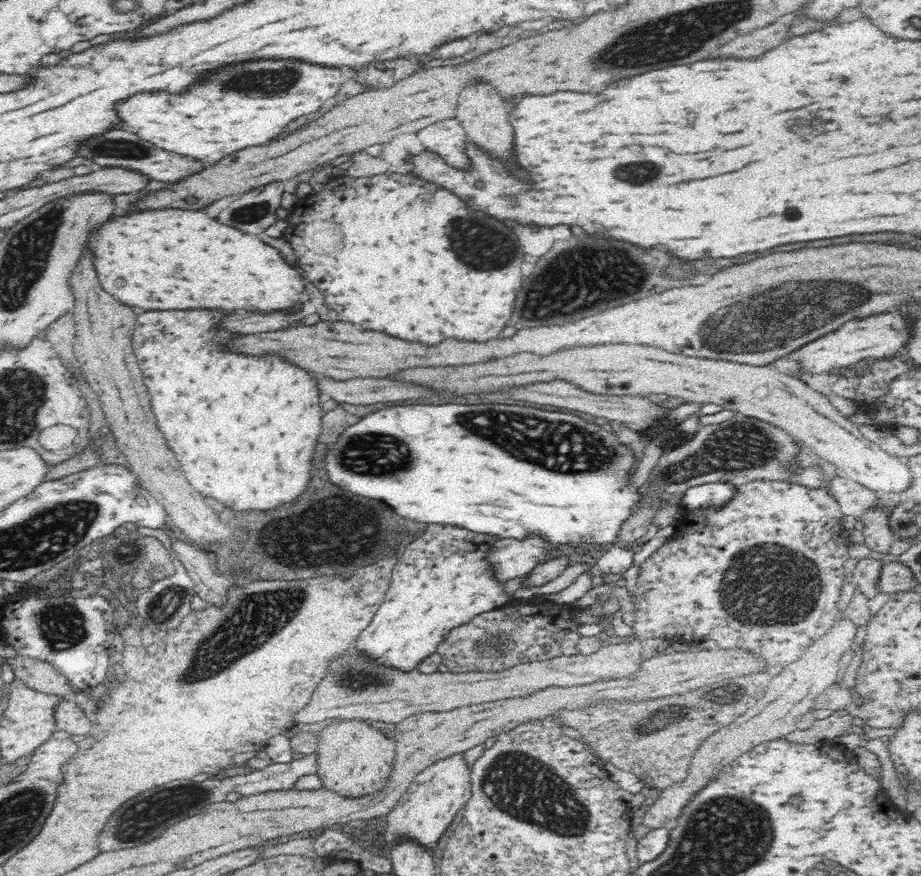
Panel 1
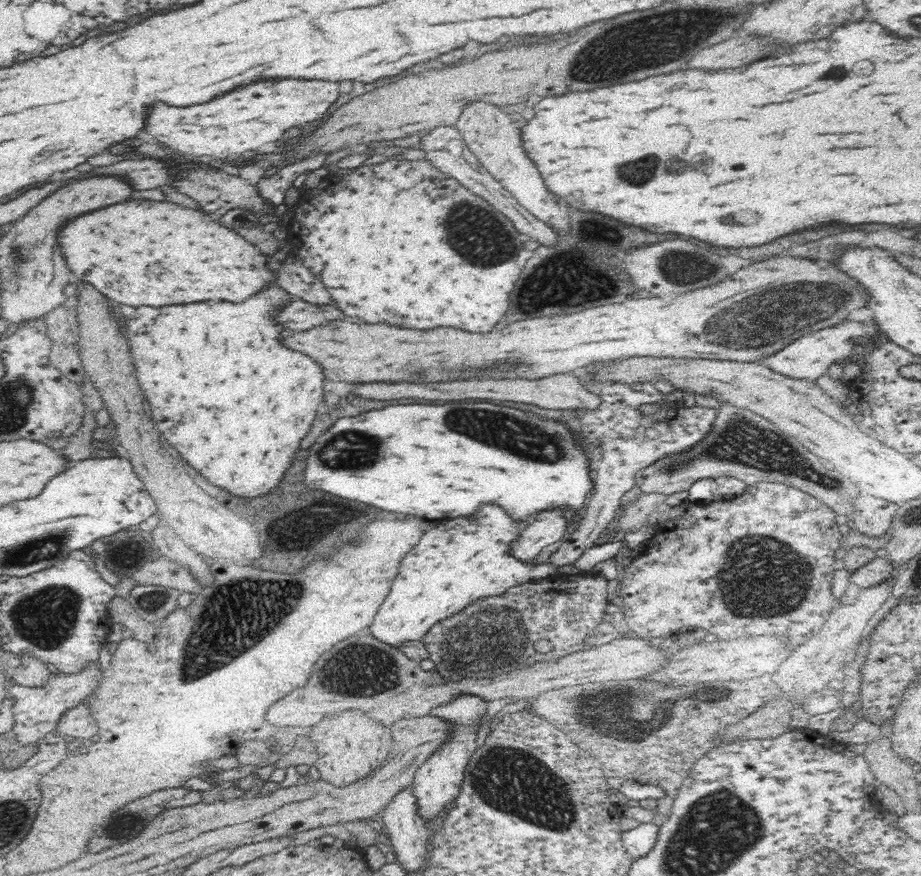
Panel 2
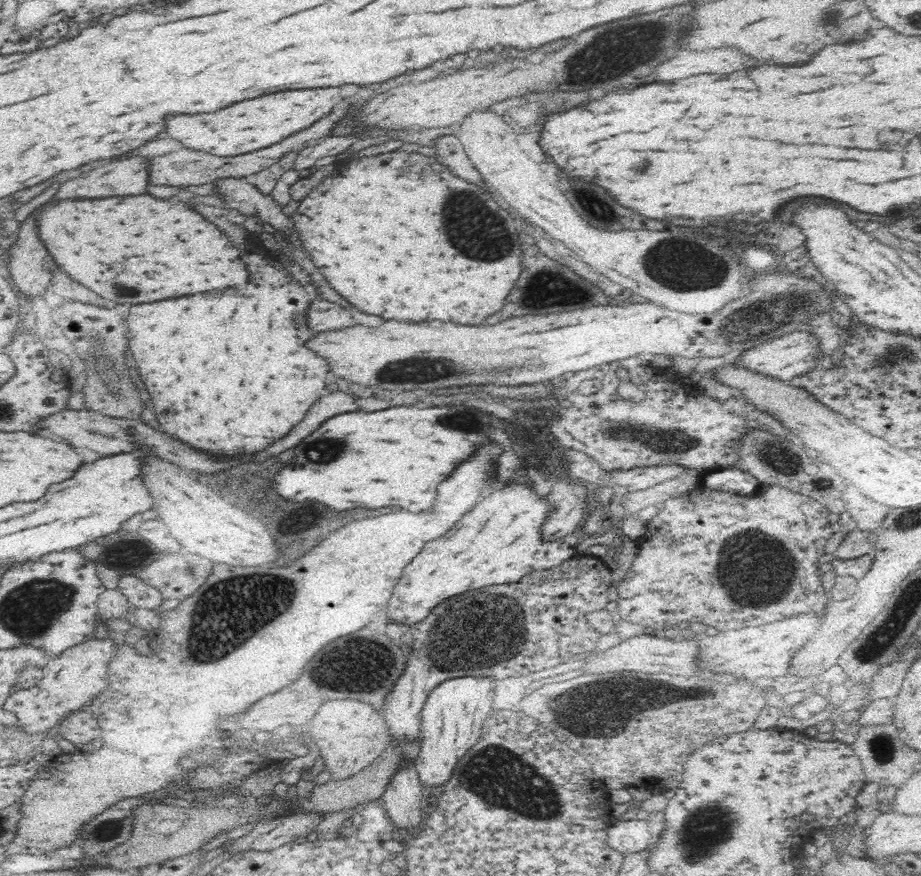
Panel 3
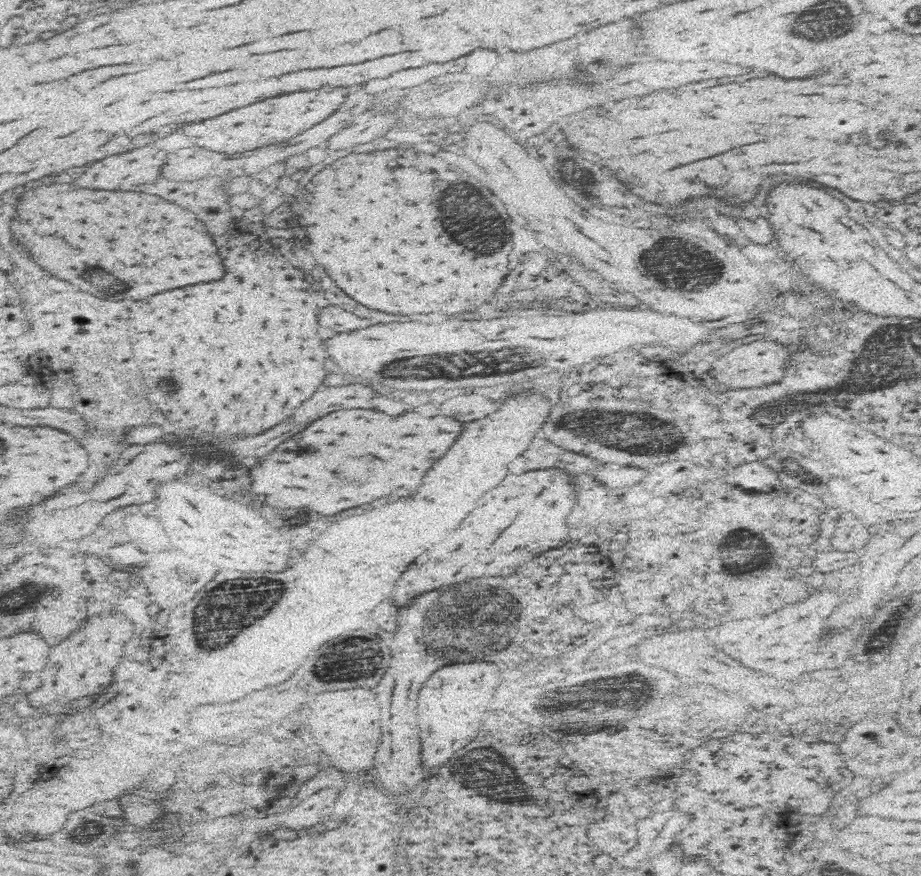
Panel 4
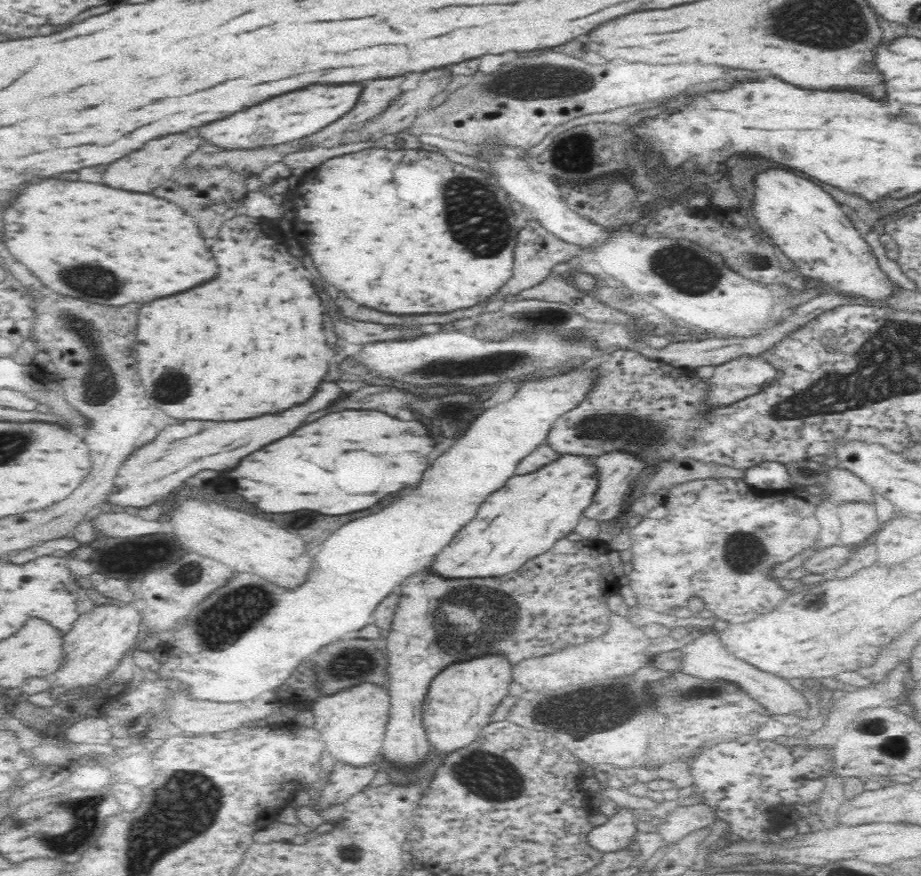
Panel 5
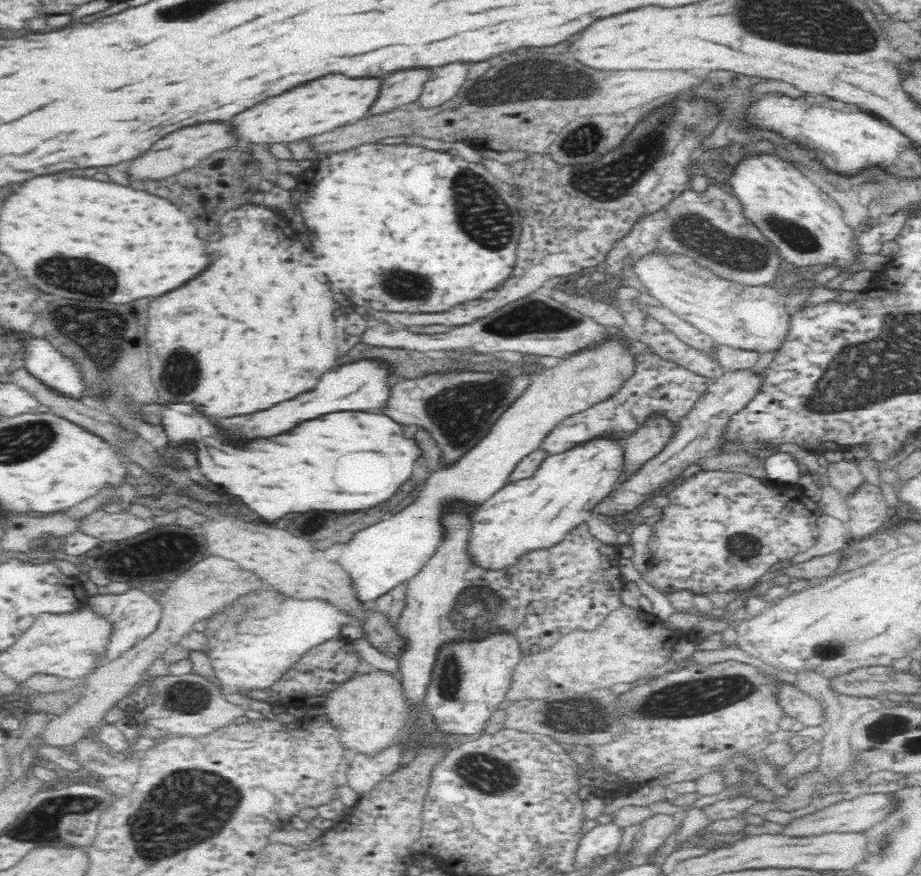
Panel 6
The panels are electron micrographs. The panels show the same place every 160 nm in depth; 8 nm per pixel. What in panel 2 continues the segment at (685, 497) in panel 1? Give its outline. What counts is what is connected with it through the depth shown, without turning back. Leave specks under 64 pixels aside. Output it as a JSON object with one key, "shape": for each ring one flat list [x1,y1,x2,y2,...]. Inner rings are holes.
{"shape":[[706,478,694,482,687,491,690,500,700,500,709,502,710,500,720,500,720,498,736,498,736,494,744,494,746,484,740,479,730,478]]}

